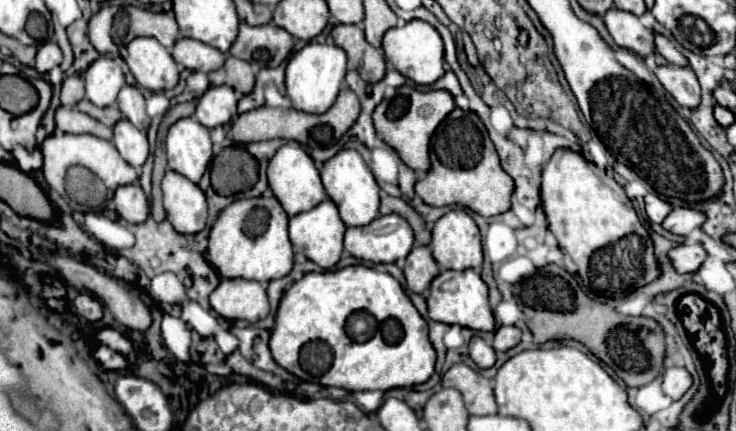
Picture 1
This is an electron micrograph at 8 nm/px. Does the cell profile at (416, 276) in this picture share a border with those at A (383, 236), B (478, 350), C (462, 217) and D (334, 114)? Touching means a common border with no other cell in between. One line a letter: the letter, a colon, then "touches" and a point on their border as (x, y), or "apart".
A: touches (410, 252)
B: apart
C: touches (434, 258)
D: apart

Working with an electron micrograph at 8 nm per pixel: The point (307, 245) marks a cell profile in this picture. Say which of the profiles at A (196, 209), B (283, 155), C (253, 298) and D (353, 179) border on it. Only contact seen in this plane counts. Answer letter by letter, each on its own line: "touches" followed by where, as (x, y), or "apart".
A: apart
B: touches (309, 209)
C: apart
D: touches (338, 211)

